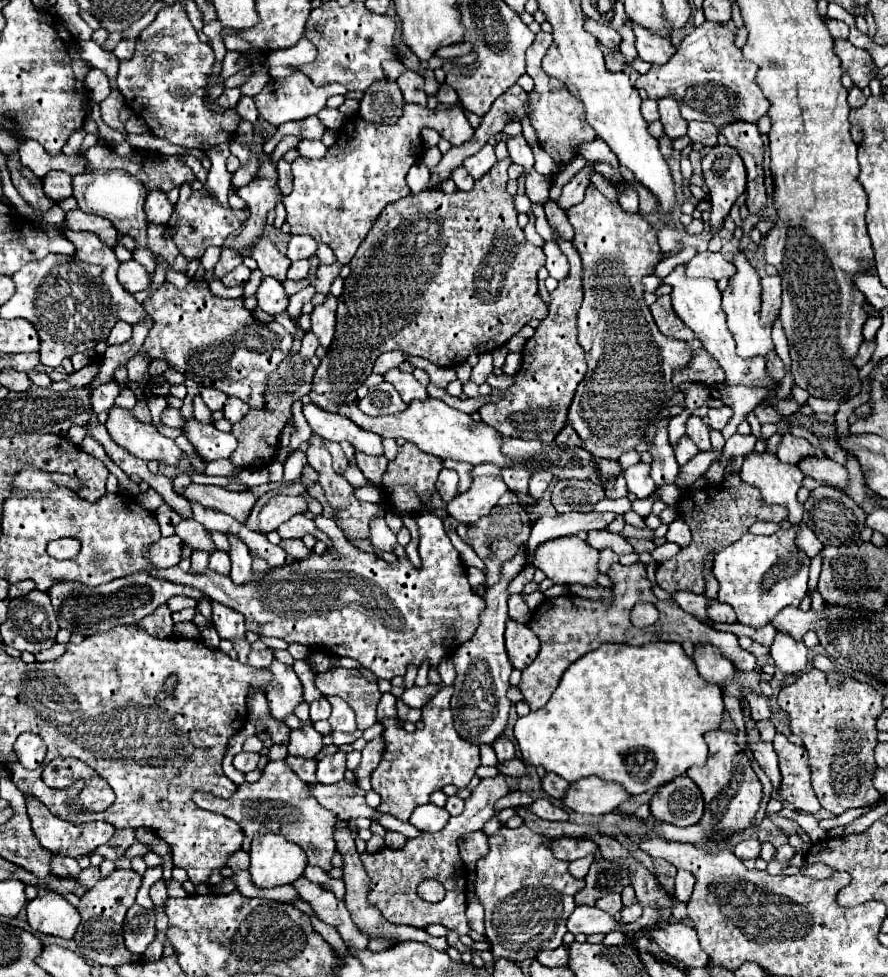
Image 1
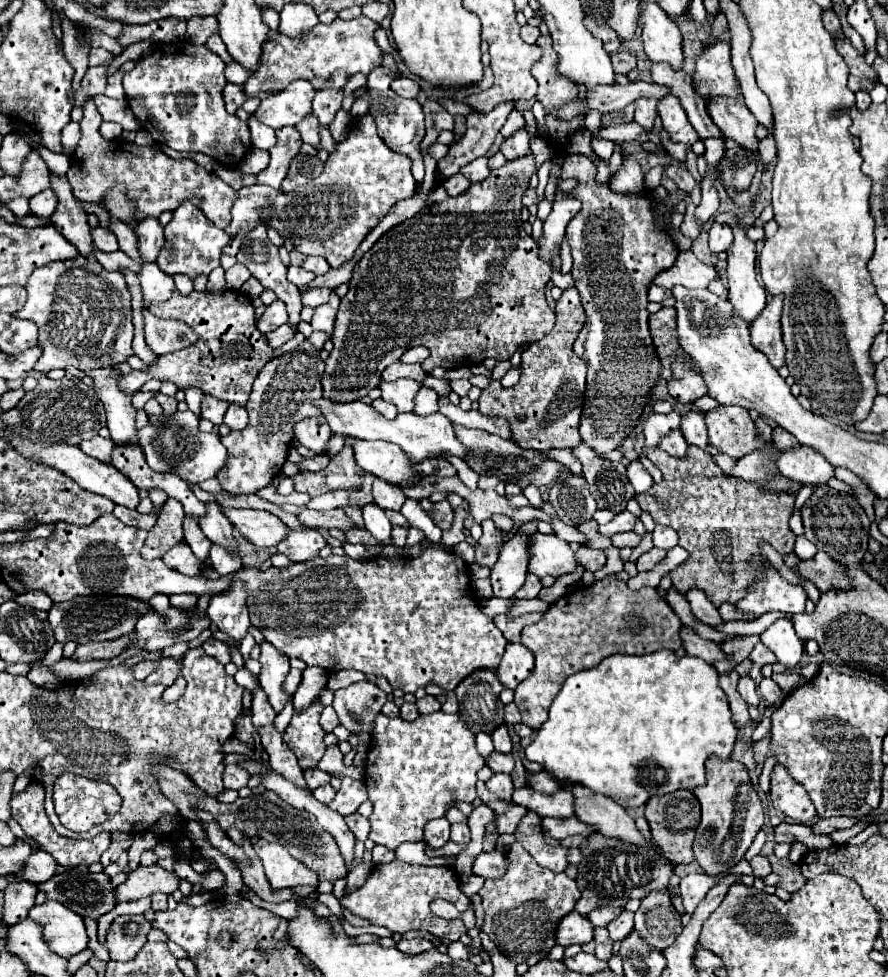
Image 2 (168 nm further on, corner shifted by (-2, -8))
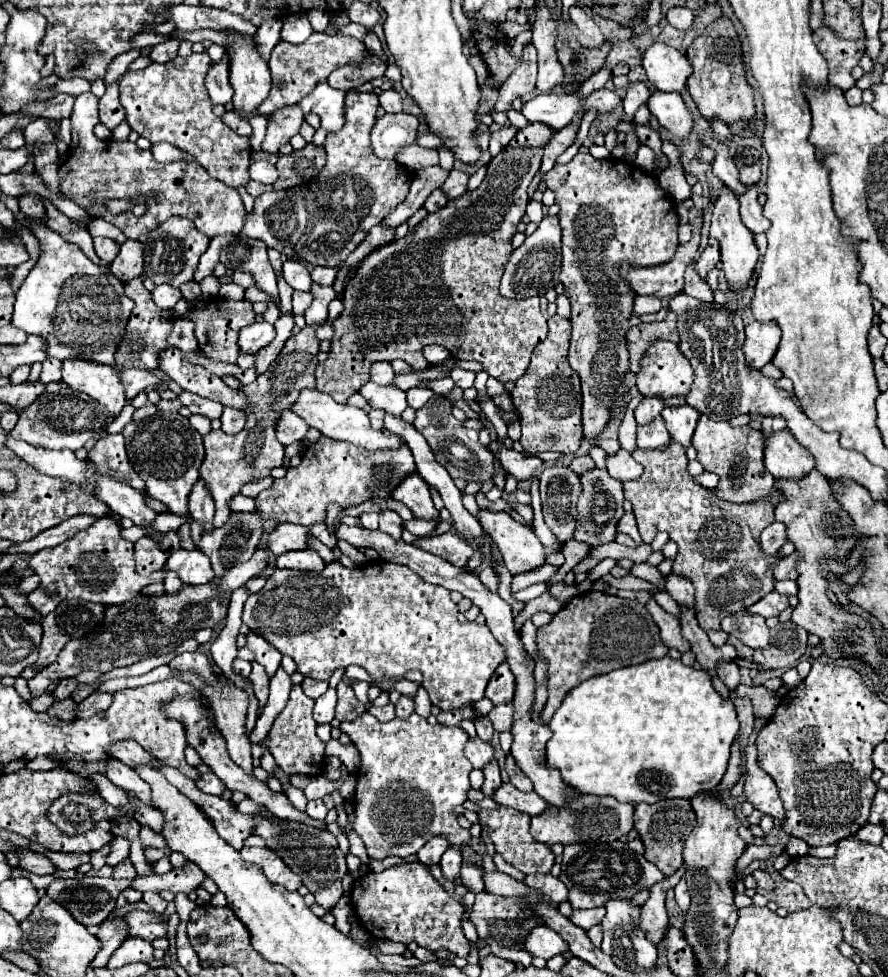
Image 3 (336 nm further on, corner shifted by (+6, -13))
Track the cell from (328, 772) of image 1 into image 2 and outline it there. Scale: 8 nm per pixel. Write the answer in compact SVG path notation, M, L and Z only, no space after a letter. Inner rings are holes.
M324 785L324 787L314 789L314 791L312 791L312 795L314 795L320 803L326 803L326 805L328 805L328 803L334 799L334 795L336 795L336 793L334 793L332 785Z

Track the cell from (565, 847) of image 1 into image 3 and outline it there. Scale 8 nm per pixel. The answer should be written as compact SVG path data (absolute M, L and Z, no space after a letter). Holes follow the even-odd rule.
M500 806L496 810L480 810L478 818L480 818L478 822L488 828L488 834L492 838L494 846L496 846L496 852L500 852L508 864L512 864L514 868L518 868L524 874L550 872L550 868L554 864L554 854L550 852L550 846L532 840L532 836L530 836L530 816L526 816L524 812L518 812L514 808Z

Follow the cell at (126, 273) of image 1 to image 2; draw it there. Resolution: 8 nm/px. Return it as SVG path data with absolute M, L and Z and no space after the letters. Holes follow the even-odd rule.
M146 263L142 267L142 271L138 273L140 285L142 285L142 293L144 293L144 303L146 307L150 303L158 303L158 301L168 301L172 297L172 293L176 291L174 287L174 279L166 273L162 273L156 263Z

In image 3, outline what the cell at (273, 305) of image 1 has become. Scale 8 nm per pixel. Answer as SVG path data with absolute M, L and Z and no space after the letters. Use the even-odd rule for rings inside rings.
M262 320L262 322L254 322L246 328L240 330L240 348L244 352L258 352L260 348L264 348L266 344L270 344L276 336L276 330L274 330L274 324Z

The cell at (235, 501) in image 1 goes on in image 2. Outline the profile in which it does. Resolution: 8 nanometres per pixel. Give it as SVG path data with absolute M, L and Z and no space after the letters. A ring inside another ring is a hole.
M224 509L232 525L258 547L276 547L290 529L268 511L254 509Z

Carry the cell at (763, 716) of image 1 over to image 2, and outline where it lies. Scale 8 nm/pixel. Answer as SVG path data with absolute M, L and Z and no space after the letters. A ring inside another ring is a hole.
M742 675L740 677L740 681L738 681L738 693L750 705L758 705L760 703L760 697L756 693L756 685L754 685L754 681L752 681L750 675Z

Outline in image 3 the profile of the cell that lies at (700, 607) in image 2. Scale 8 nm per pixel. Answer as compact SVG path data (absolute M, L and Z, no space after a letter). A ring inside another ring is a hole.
M670 574L666 576L666 590L670 596L684 608L694 608L694 586L690 580L682 580L682 576Z

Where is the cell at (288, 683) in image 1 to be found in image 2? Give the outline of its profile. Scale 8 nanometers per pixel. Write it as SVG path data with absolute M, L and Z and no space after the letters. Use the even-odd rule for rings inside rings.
M262 641L260 649L262 649L262 653L260 653L262 671L260 671L258 679L260 679L260 685L270 699L270 705L274 707L276 713L280 713L282 707L292 699L290 695L286 695L282 691L282 683L290 671L288 657L284 653L276 651L276 647L270 645L268 641Z

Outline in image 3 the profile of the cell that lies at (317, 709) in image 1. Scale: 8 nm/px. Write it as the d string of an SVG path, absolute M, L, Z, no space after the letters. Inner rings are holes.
M328 688L326 694L322 694L316 700L316 706L314 706L316 724L330 724L334 720L334 706L336 706L336 690Z

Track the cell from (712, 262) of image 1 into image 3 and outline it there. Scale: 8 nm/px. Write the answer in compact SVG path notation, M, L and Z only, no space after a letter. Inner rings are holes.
M692 207L689 213L689 222L698 228L692 240L688 244L680 244L676 250L676 256L662 264L662 266L650 266L650 268L634 268L624 264L622 266L622 278L628 280L628 284L634 288L640 296L676 296L684 292L684 268L686 264L696 256L698 244L700 244L700 231L703 216L699 209Z

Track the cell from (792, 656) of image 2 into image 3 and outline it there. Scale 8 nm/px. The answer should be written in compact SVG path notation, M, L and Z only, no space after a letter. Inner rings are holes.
M746 610L730 614L722 620L722 630L736 636L750 648L768 648L770 646L770 628L762 616L754 616Z

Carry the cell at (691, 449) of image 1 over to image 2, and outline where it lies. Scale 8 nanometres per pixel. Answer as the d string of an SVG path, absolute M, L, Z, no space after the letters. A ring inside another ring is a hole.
M674 429L674 431L670 431L666 437L662 437L662 441L658 443L658 447L664 449L668 455L682 457L682 455L686 453L686 449L688 449L688 443L686 443L686 439L682 437L680 429Z

